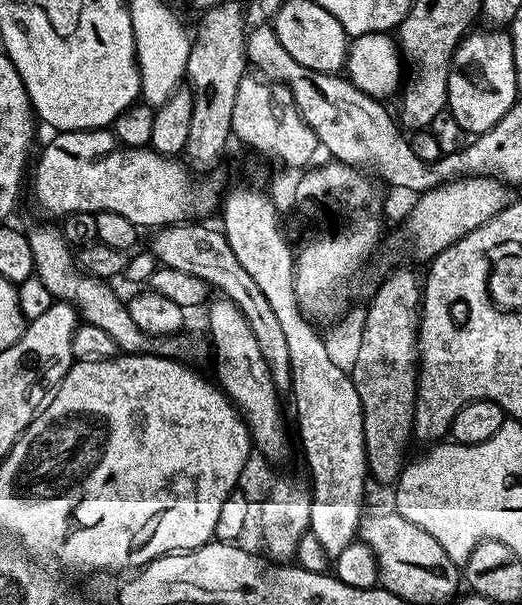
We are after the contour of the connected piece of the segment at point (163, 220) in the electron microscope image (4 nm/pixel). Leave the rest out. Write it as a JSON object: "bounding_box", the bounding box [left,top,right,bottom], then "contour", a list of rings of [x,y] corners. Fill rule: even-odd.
{"bounding_box":[32,130,220,230],"contour":[[[95,130],[92,132],[58,132],[46,144],[46,149],[38,156],[38,166],[33,167],[32,176],[34,172],[34,200],[47,212],[50,216],[58,216],[58,218],[65,218],[77,212],[111,212],[112,214],[120,214],[124,218],[128,218],[128,222],[138,225],[139,229],[157,230],[163,225],[181,224],[189,221],[198,211],[203,208],[206,212],[217,213],[220,208],[219,201],[214,201],[212,197],[206,196],[202,200],[202,192],[196,185],[190,181],[191,173],[188,171],[187,165],[181,159],[171,158],[168,156],[161,156],[159,152],[154,151],[153,148],[147,146],[144,148],[123,148],[119,145],[118,139],[114,137],[113,131],[110,130]]]}

